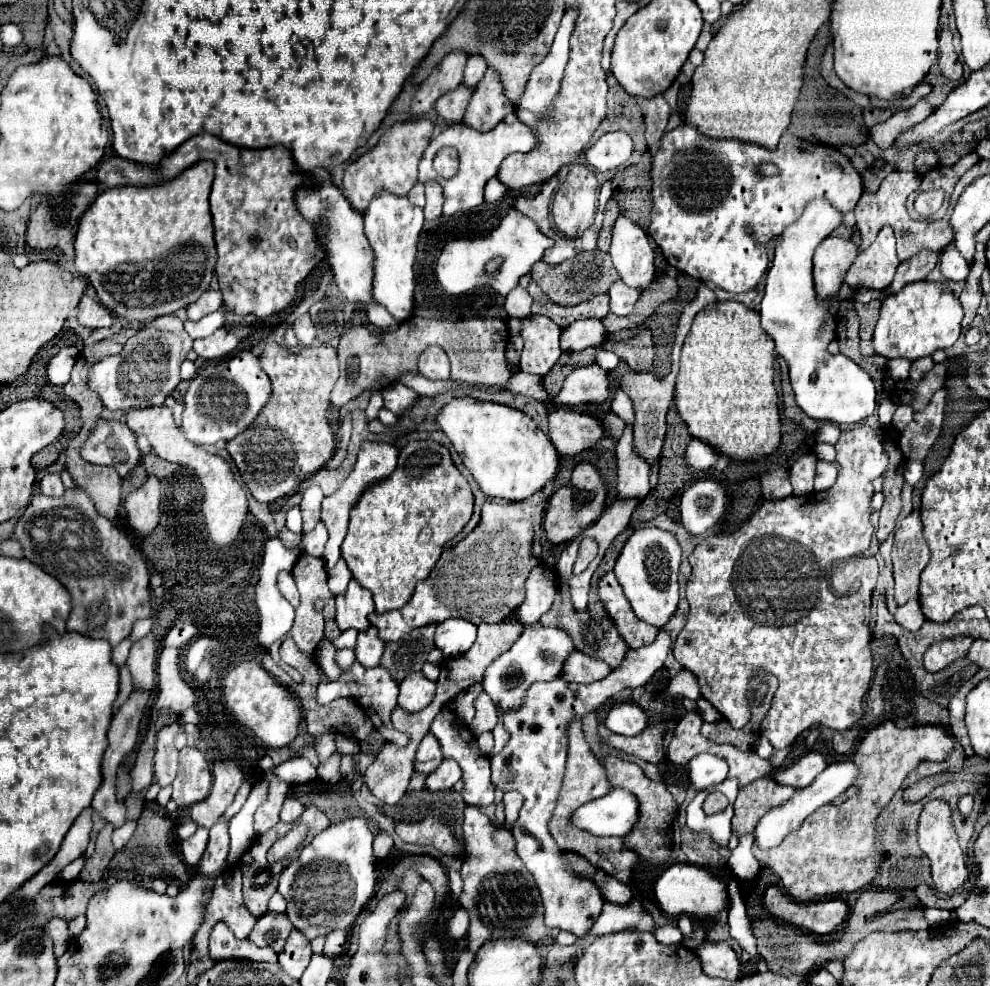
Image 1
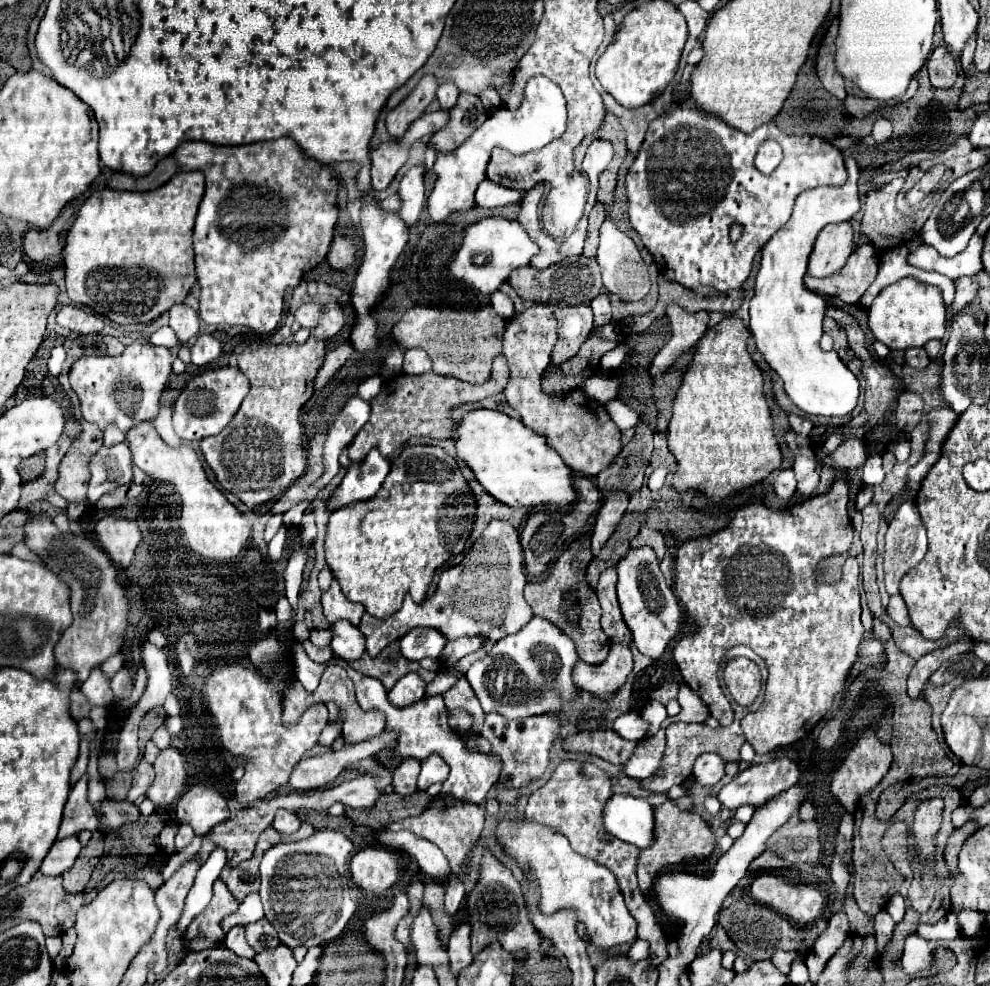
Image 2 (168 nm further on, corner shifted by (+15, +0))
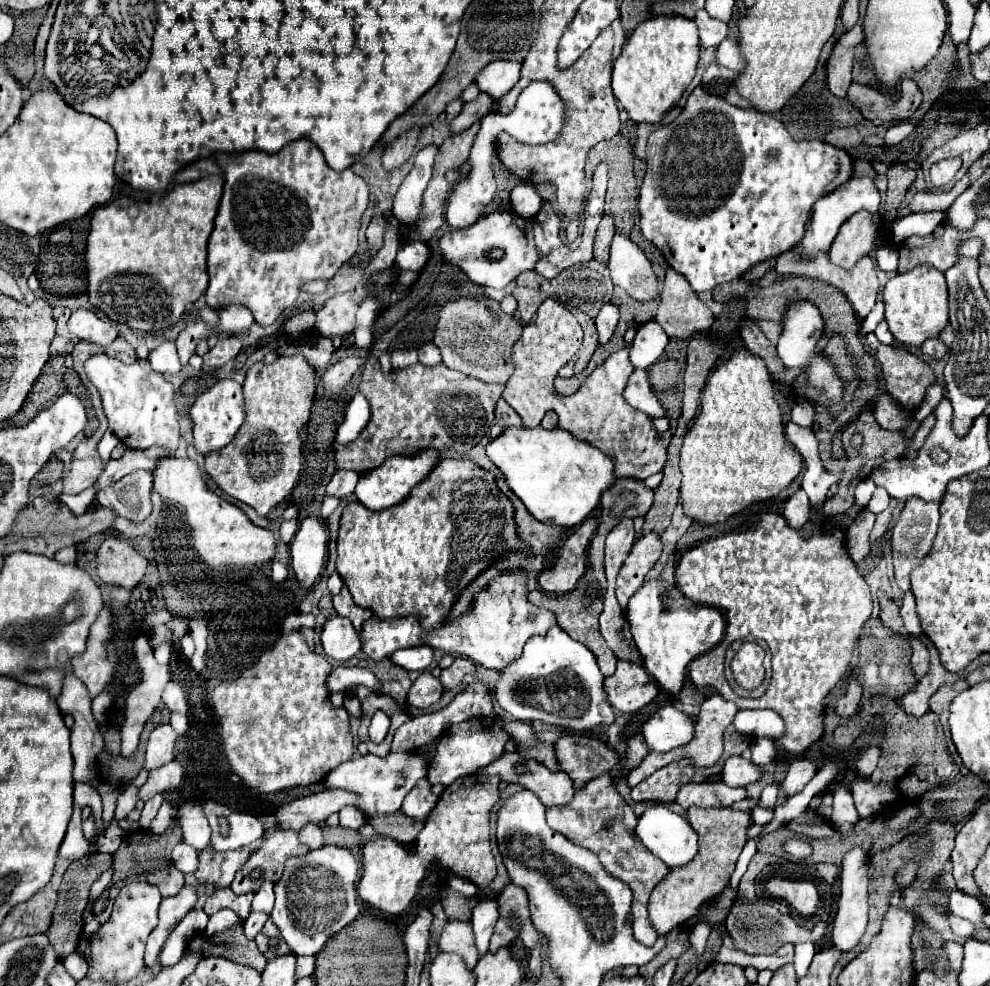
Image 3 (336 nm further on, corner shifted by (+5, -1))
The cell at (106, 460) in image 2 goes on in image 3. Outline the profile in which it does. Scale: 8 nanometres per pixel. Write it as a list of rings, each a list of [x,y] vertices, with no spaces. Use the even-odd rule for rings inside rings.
[[[139,470],[103,488],[97,494],[97,504],[103,508],[111,508],[117,516],[141,524],[153,510],[151,488],[153,488],[153,476],[149,472]]]

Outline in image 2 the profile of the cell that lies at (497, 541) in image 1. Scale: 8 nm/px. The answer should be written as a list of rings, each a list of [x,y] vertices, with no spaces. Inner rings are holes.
[[[493,519],[479,541],[471,549],[471,559],[463,565],[443,569],[439,575],[439,585],[433,595],[415,603],[411,595],[399,611],[387,619],[375,619],[369,613],[361,617],[359,629],[367,639],[367,653],[377,655],[385,645],[403,637],[415,627],[435,627],[447,635],[447,639],[459,639],[465,635],[485,635],[491,643],[503,639],[505,635],[517,633],[533,615],[531,607],[523,599],[523,587],[527,583],[525,575],[525,555],[519,543],[519,531],[505,519]]]

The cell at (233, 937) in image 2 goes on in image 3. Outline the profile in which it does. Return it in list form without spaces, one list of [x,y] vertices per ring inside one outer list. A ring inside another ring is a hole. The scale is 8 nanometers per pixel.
[[[251,912],[251,916],[245,920],[245,924],[243,924],[243,928],[245,928],[245,936],[247,938],[255,938],[255,934],[263,928],[263,924],[265,924],[265,920],[269,918],[269,914],[265,914],[265,912]]]

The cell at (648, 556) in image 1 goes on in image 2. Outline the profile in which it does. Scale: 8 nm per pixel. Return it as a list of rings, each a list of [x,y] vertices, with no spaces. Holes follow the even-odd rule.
[[[647,545],[641,547],[629,547],[627,555],[615,565],[617,569],[617,597],[621,605],[621,613],[625,623],[629,625],[633,633],[635,647],[653,659],[659,659],[669,645],[669,641],[681,633],[681,625],[685,621],[683,611],[679,609],[679,603],[673,595],[673,591],[667,587],[665,577],[659,569],[659,559],[655,551]]]

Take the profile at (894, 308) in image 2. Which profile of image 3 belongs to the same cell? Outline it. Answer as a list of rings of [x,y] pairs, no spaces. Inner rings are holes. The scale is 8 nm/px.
[[[921,264],[907,274],[893,276],[885,290],[885,320],[893,338],[907,346],[921,346],[927,338],[939,336],[939,332],[949,322],[949,302],[947,302],[947,284],[943,272],[929,264]]]

